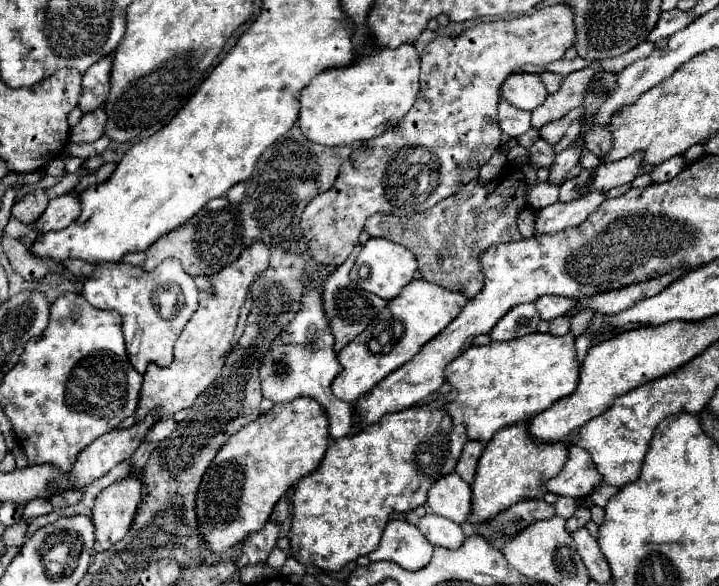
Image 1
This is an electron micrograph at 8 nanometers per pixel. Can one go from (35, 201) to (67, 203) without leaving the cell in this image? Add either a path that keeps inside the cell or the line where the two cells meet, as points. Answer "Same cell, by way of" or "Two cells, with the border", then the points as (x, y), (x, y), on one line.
Two cells, with the border (33, 224), (42, 215), (42, 212), (46, 209), (46, 206), (50, 203), (50, 200)

